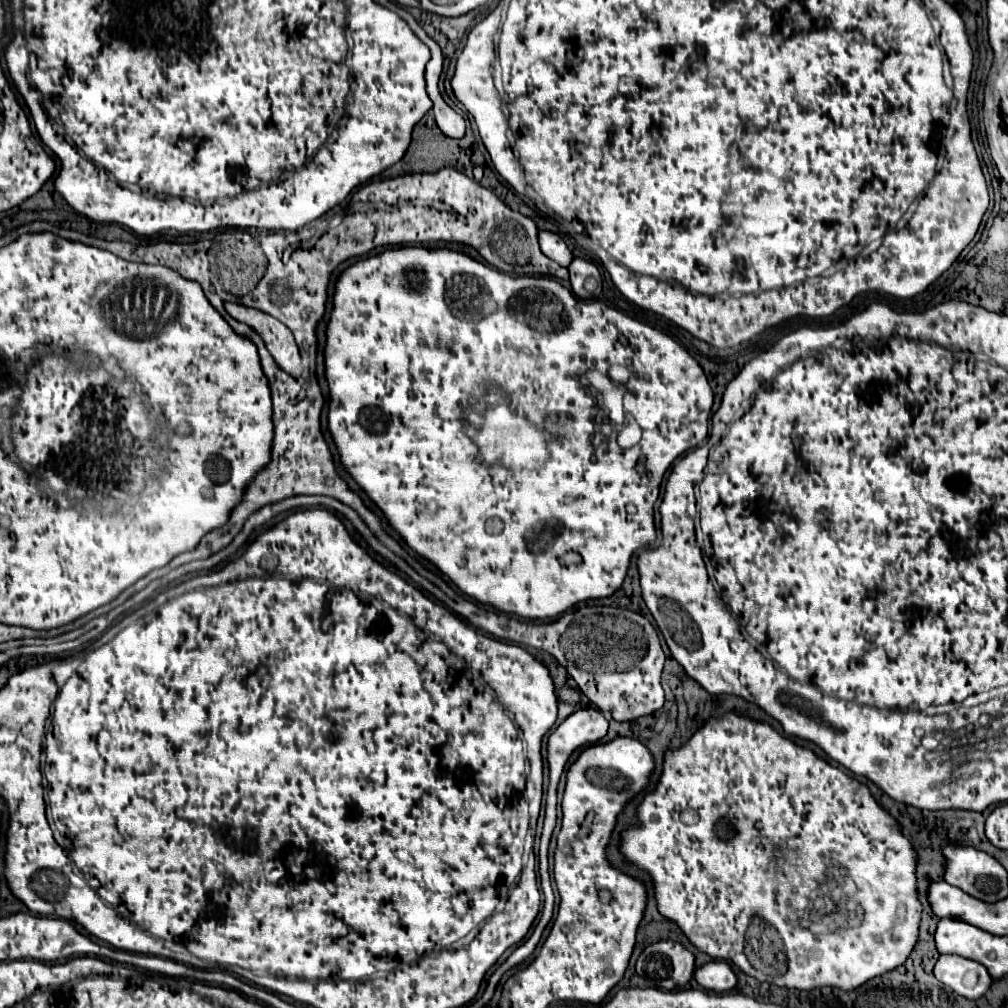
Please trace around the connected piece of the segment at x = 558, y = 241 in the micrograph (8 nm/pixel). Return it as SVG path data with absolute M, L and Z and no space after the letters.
M540 232L540 248L542 252L554 260L556 264L562 264L564 268L570 266L572 260L572 252L568 250L568 246L564 244L564 240L558 234L552 232Z

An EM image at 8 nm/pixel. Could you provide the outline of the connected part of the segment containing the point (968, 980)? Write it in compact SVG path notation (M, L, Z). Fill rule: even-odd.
M946 954L934 966L934 976L964 998L980 998L992 984L992 976L980 962Z

